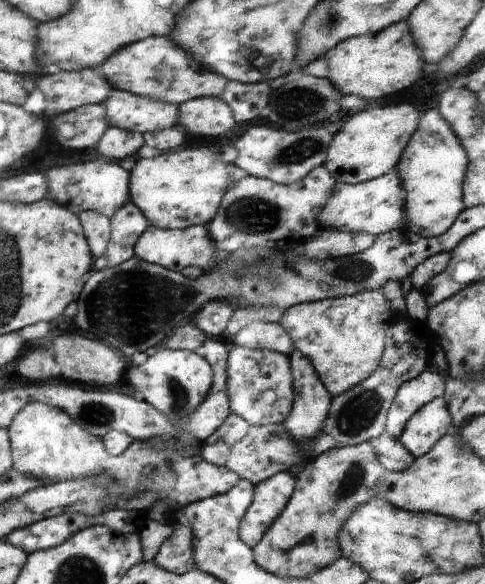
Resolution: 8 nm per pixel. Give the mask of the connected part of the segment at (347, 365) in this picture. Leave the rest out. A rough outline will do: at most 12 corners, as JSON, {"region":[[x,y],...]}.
{"region":[[386,298],[293,305],[279,323],[335,396],[378,368]]}

